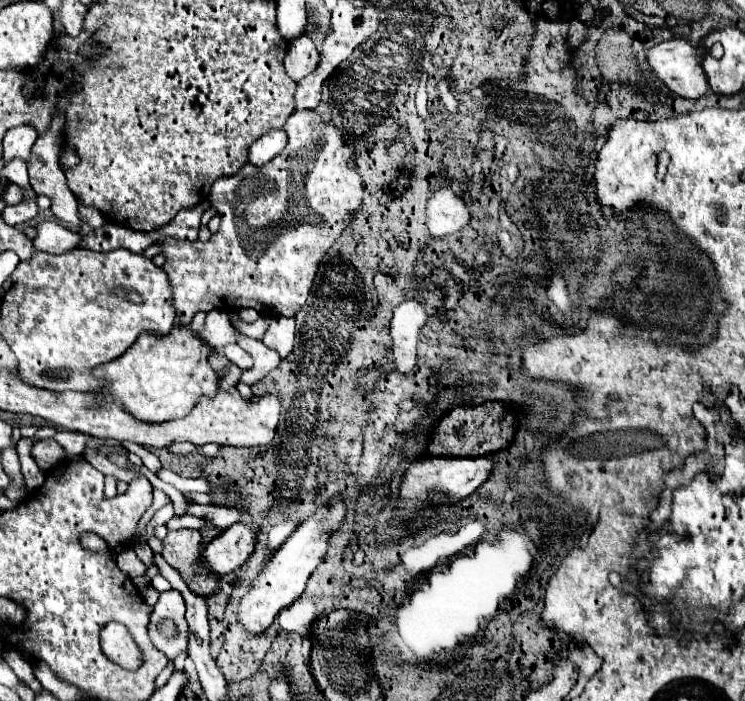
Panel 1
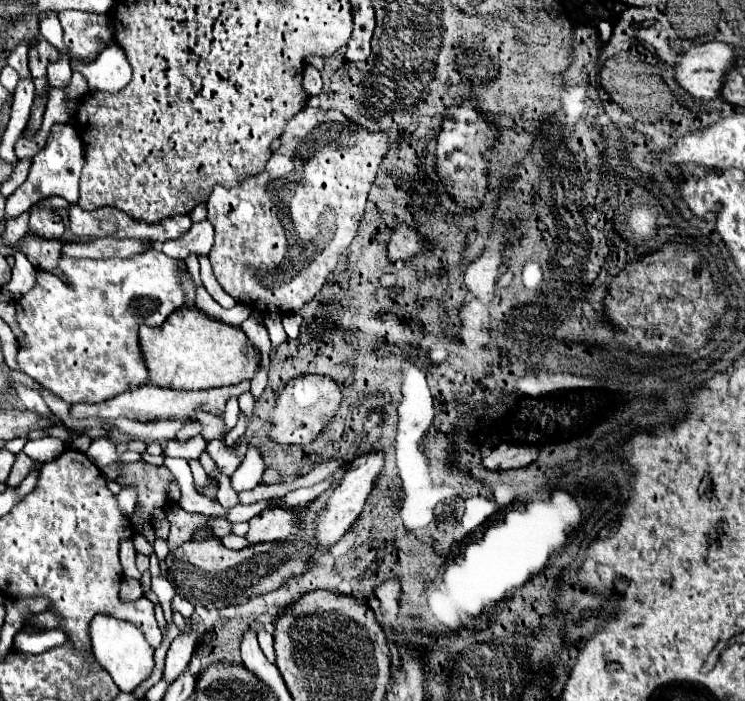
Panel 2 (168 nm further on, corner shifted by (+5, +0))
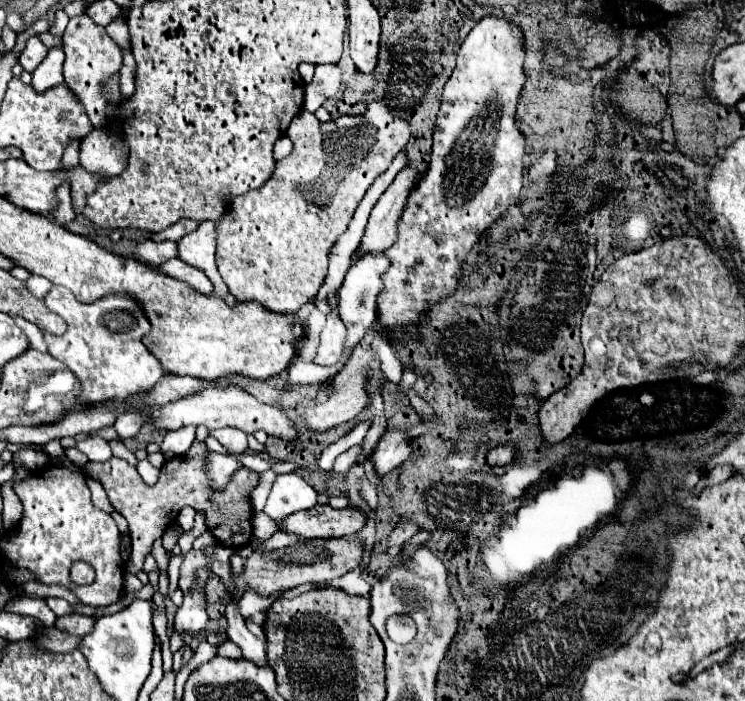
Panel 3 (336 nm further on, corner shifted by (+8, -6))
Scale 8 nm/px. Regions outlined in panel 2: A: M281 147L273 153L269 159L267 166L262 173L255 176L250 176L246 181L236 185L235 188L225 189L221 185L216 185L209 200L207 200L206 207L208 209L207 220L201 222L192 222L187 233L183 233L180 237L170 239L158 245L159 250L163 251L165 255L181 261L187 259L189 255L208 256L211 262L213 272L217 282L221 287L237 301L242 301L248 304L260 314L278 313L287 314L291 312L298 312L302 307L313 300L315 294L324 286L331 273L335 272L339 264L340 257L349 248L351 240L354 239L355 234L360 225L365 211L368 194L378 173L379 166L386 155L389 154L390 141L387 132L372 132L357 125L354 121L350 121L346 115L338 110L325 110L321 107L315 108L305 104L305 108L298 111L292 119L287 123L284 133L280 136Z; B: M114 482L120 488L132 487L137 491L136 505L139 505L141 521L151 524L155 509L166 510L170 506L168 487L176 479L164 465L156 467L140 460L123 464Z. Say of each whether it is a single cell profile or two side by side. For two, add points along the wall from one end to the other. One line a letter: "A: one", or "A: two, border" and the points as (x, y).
A: two, border (207, 219), (213, 229), (213, 244), (208, 255)
B: one

